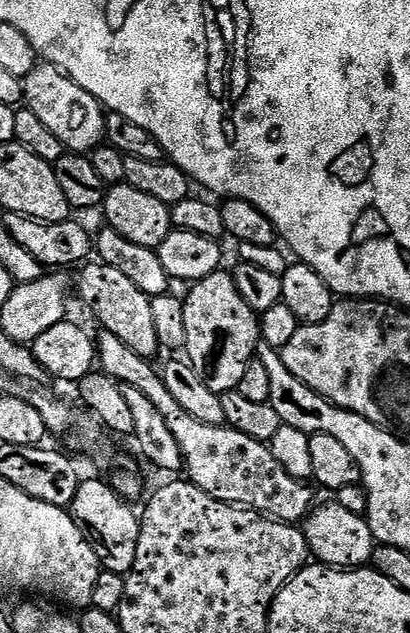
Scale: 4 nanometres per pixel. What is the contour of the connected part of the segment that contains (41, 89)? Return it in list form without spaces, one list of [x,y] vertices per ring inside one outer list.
[[[39,61],[36,69],[22,80],[24,106],[47,127],[70,153],[89,153],[106,138],[107,112],[92,93],[80,89],[72,77],[68,77],[56,65]]]

